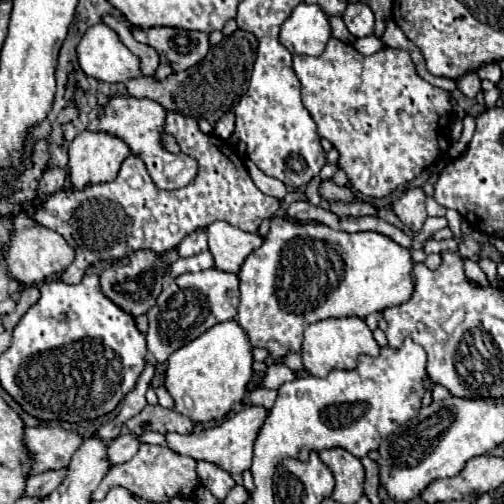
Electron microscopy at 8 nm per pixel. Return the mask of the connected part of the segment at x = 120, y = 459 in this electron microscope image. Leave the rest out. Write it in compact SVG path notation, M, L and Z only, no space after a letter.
M129 432L125 436L117 436L115 440L109 442L109 460L113 464L123 464L137 454L139 446L141 446L141 442L137 440L137 434Z

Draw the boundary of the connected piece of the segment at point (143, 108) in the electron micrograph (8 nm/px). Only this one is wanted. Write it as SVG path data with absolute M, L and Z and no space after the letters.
M113 96L113 98L109 98L109 102L105 106L105 116L101 118L99 130L115 134L121 140L125 140L131 148L131 154L139 156L147 164L147 170L149 170L157 188L177 190L177 188L191 184L191 180L195 180L199 164L195 158L187 156L187 154L181 154L181 152L171 154L171 152L161 148L159 140L163 136L165 116L167 116L167 110L153 100L147 100L147 98L139 100L133 96Z

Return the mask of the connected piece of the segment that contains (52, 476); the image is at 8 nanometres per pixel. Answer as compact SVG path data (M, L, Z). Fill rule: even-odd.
M67 468L61 470L49 470L37 476L29 476L27 484L25 484L25 496L37 496L37 498L45 498L49 496L65 478Z

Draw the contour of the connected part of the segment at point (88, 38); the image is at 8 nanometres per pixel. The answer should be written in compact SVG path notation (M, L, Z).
M103 22L85 32L77 56L83 72L103 82L129 82L141 76L139 58Z

